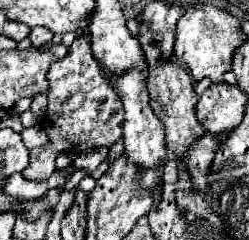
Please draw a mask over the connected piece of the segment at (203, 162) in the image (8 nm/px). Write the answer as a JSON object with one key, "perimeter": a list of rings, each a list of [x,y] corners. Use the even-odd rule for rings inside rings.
{"perimeter":[[[206,132],[184,154],[184,166],[186,166],[186,170],[188,170],[188,174],[190,174],[192,182],[194,182],[194,188],[208,190],[206,172],[208,172],[208,168],[212,164],[212,158],[214,158],[216,150],[218,150],[218,140],[212,134]]]}

